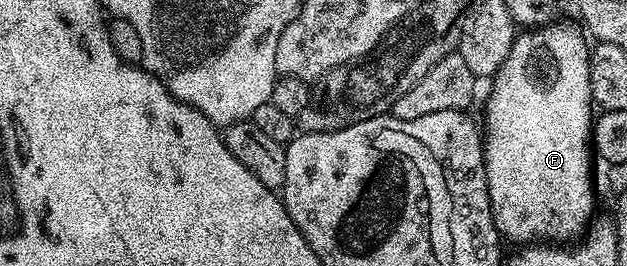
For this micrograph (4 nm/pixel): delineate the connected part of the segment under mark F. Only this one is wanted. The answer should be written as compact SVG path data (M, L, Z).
M555 21L545 27L526 29L515 38L512 49L492 76L494 88L490 91L490 101L486 107L486 127L484 123L484 154L486 156L486 184L490 198L490 212L499 236L503 240L512 239L515 243L529 244L531 241L574 241L589 228L594 211L594 179L590 176L592 160L592 128L596 118L595 101L590 92L590 49L587 36L581 26Z

